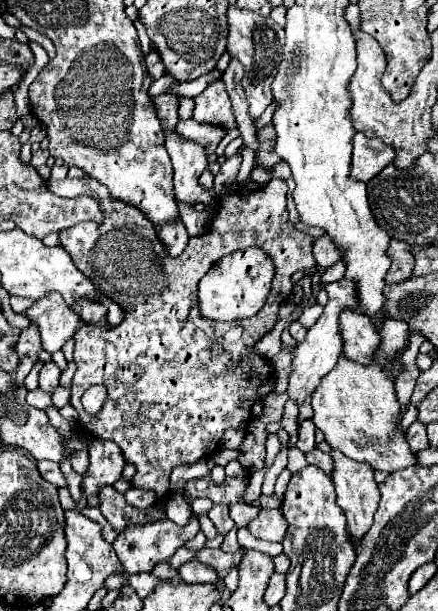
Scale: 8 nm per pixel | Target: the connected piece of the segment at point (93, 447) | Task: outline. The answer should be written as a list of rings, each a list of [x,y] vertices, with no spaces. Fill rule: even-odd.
[[[94,439],[90,443],[90,469],[84,475],[82,487],[86,489],[86,495],[96,495],[100,485],[112,485],[122,477],[126,459],[122,455],[122,449],[104,439]]]

